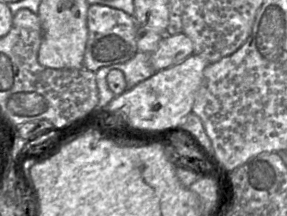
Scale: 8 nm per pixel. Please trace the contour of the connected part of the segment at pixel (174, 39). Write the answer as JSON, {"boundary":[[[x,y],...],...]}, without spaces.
{"boundary":[[[165,34],[157,50],[151,53],[150,61],[157,72],[180,64],[193,54],[193,42],[186,34]]]}

